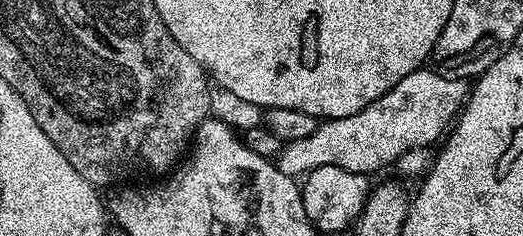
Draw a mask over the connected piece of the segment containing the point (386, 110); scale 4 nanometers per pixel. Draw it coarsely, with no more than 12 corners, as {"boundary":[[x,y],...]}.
{"boundary":[[407,73],[351,117],[285,143],[278,169],[369,177],[430,148],[469,98],[468,79]]}

